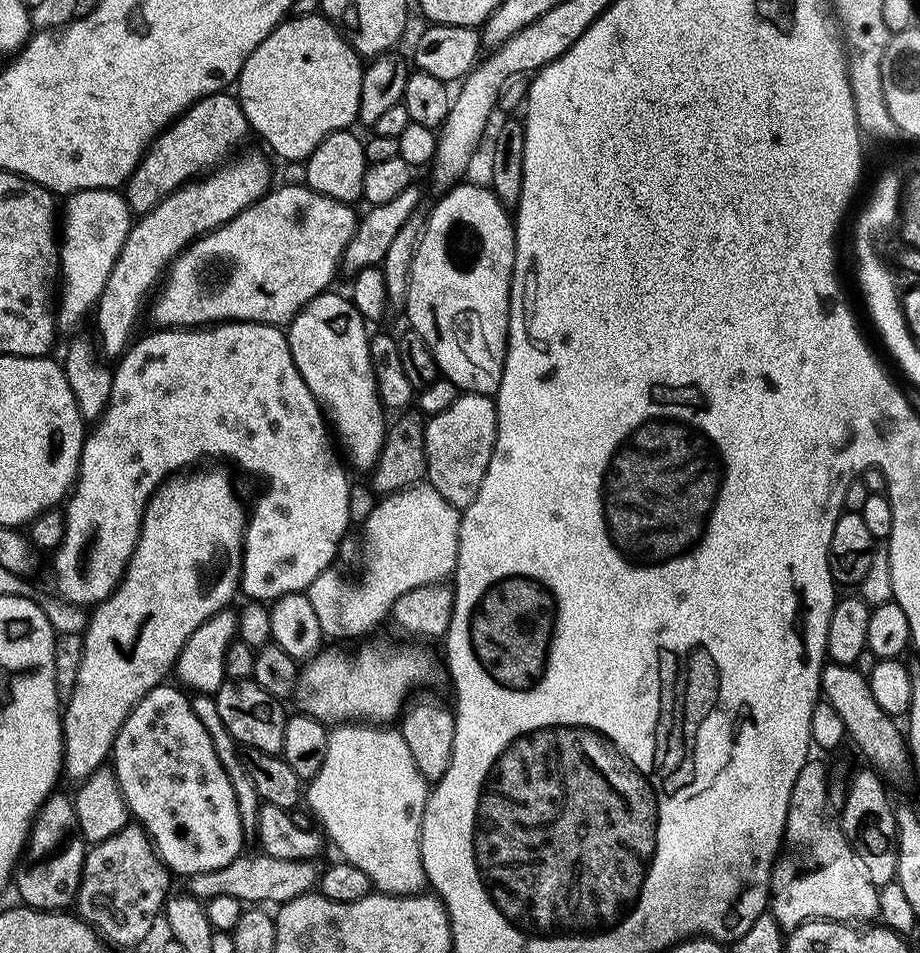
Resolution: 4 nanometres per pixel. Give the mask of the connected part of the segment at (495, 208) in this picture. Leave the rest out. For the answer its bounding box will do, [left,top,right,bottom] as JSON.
[406,182,516,397]

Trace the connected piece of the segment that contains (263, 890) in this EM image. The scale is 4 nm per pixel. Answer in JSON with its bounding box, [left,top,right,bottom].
[187,854,318,906]

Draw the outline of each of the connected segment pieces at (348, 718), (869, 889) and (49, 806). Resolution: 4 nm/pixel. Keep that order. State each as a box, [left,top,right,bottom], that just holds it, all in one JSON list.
[[294,640,436,726],[770,758,880,930],[14,790,86,912]]

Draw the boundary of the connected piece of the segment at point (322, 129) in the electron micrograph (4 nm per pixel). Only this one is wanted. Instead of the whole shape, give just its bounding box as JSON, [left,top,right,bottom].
[238,14,365,162]

